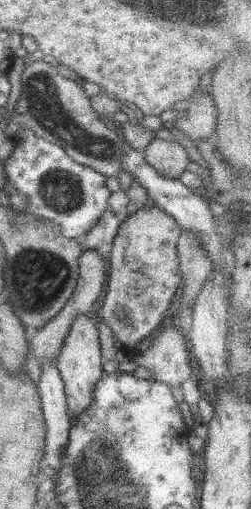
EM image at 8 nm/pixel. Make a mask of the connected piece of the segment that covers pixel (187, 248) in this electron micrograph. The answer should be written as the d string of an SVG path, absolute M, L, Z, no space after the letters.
M182 231L176 243L184 292L179 308L193 307L197 294L214 270L214 263L202 248L200 239L187 231Z

